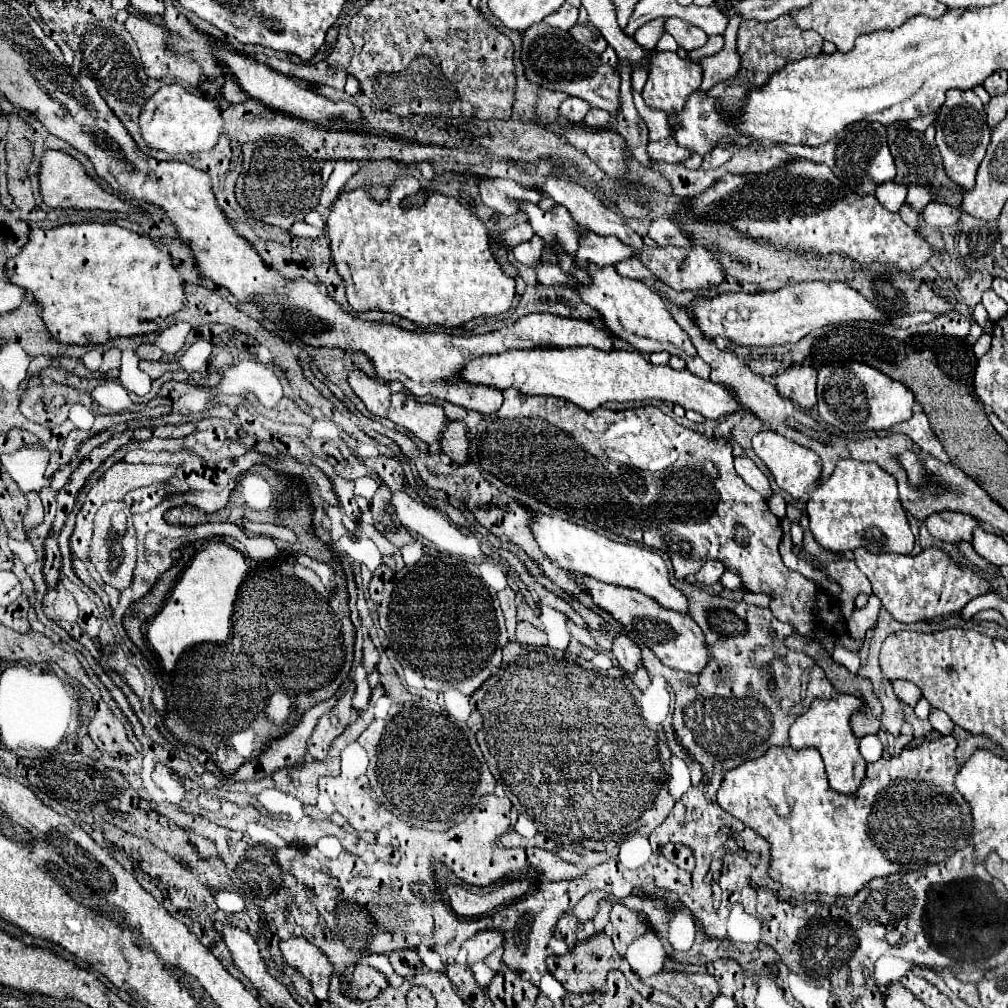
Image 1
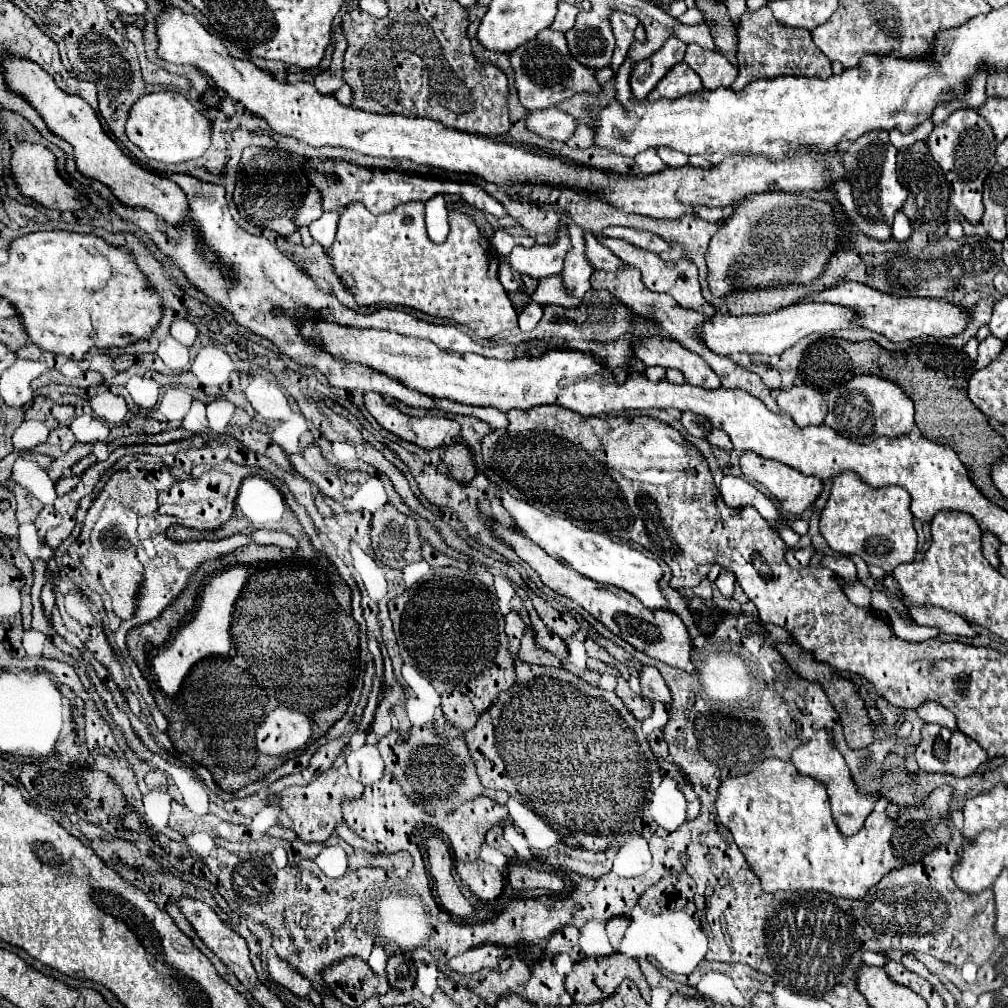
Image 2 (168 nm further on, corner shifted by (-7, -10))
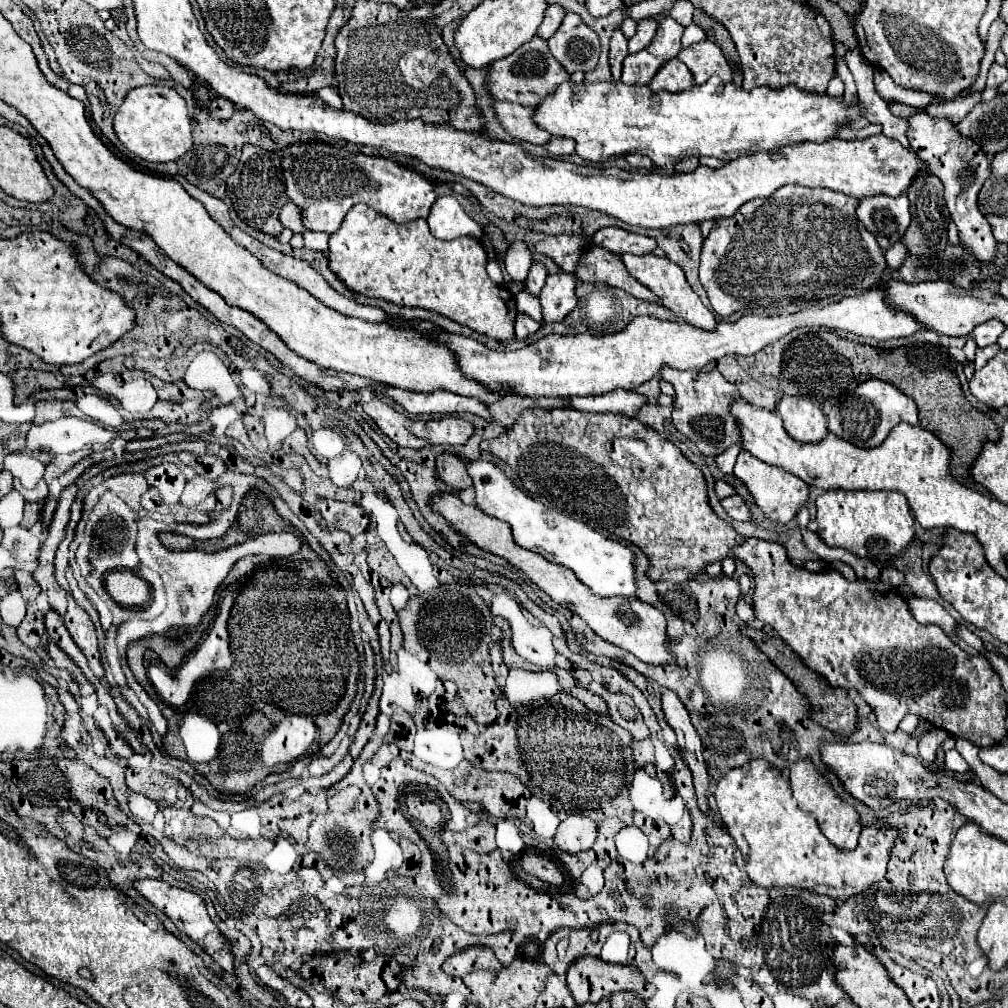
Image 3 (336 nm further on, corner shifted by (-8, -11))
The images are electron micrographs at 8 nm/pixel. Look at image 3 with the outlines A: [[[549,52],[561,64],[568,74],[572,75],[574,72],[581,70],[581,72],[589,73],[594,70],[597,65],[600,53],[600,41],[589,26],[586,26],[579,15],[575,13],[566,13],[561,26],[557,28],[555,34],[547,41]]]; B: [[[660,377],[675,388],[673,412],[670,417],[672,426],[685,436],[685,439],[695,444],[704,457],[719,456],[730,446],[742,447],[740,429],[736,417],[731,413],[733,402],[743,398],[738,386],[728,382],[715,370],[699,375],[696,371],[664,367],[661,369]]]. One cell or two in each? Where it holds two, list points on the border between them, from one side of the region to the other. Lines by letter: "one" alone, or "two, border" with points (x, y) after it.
A: one
B: one

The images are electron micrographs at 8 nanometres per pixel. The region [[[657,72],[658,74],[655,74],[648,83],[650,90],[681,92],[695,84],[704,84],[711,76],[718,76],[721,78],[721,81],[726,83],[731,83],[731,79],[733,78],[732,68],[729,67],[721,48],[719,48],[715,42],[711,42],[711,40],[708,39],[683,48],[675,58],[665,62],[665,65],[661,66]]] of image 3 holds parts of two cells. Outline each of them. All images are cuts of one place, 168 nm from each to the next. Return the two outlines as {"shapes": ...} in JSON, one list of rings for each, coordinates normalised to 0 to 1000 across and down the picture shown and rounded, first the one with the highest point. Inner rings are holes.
{"shapes":[[[[698,39],[686,44],[675,50],[671,57],[684,67],[689,83],[698,83],[705,75],[712,75],[715,80],[725,82],[726,67],[723,66],[715,48],[705,40]]],[[[672,57],[660,62],[644,80],[645,89],[663,89],[664,91],[676,91],[689,84],[684,67]]]]}

